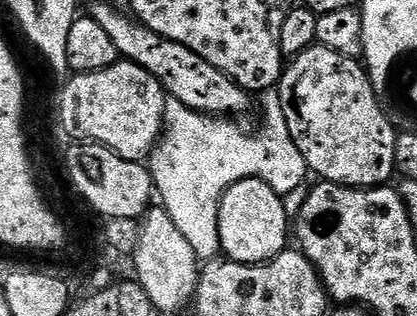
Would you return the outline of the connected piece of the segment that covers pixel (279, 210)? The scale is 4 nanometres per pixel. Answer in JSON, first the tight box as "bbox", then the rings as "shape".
{"bbox":[218,179,287,263],"shape":[[[245,179],[227,189],[218,205],[218,228],[225,258],[235,263],[269,263],[287,250],[286,207],[282,203],[285,203],[283,196],[276,194],[263,179]]]}

